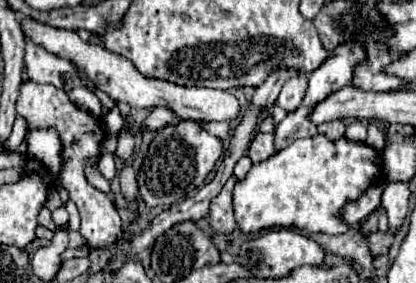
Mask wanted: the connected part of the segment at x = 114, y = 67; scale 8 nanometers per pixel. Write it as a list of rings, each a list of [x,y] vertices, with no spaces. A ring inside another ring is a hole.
[[[25,16],[21,20],[21,30],[23,34],[33,40],[35,44],[43,46],[47,52],[57,54],[61,58],[67,58],[71,62],[75,62],[79,68],[85,70],[85,74],[89,76],[89,80],[105,94],[109,94],[111,98],[115,98],[117,102],[125,102],[133,108],[155,108],[155,106],[167,106],[171,108],[179,118],[183,120],[231,120],[239,114],[239,102],[235,96],[231,96],[225,90],[213,90],[213,88],[187,88],[187,86],[179,86],[167,80],[159,80],[159,78],[149,78],[143,76],[127,58],[123,58],[121,54],[109,52],[107,48],[99,46],[99,44],[91,44],[79,38],[77,32],[73,30],[63,30],[63,28],[53,28],[49,24],[37,22],[29,16]]]

